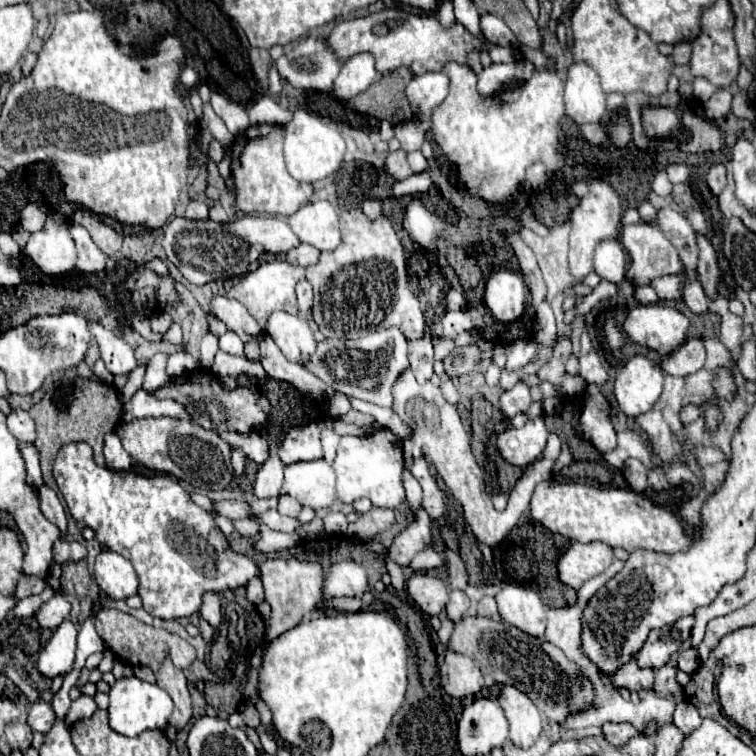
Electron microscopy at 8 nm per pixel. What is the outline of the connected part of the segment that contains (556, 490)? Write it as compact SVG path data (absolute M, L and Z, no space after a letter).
M552 480L540 482L530 500L532 518L544 524L548 530L558 532L576 542L604 542L610 548L654 550L654 552L678 552L690 546L690 538L684 534L682 520L652 504L638 492L612 486L590 484L556 484Z

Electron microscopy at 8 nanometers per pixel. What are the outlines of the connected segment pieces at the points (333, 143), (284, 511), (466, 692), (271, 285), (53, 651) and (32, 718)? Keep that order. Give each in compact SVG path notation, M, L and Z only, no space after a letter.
M296 110L294 118L286 124L284 138L284 158L288 172L300 182L318 182L340 170L344 160L346 144L340 130L334 124L328 124L316 116L310 116L304 110Z
M282 496L280 502L278 502L278 512L280 512L282 516L296 518L296 516L300 514L300 510L302 510L302 506L300 506L294 498L290 498L290 496Z
M454 650L446 652L446 660L440 668L440 676L444 690L454 698L476 696L484 686L484 676L474 666L474 662L470 662L470 658Z
M274 260L274 262L266 262L260 264L254 272L248 272L240 278L238 284L234 284L228 290L228 298L234 298L238 302L242 302L246 306L246 310L250 312L250 316L258 322L258 326L264 330L268 318L274 312L288 312L288 314L298 314L298 304L296 304L296 292L294 286L296 282L304 276L304 268L300 266L290 266L284 260Z
M66 620L54 630L48 644L40 650L38 670L46 678L64 676L72 670L74 658L76 658L76 626L70 620Z
M40 698L38 702L34 702L34 704L30 706L30 712L28 712L28 726L30 726L34 732L48 734L52 722L54 722L54 718L56 718L56 716L54 716L54 710L52 710L50 700Z

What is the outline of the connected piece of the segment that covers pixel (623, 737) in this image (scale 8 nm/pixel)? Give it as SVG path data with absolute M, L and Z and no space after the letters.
M610 722L602 726L602 732L604 732L604 738L608 740L608 744L612 744L612 746L624 746L632 736L638 734L634 730L634 726L630 726L630 724L610 724Z

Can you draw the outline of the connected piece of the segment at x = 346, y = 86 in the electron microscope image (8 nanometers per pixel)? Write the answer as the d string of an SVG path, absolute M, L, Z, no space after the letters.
M362 52L344 62L342 72L334 82L334 94L342 100L350 100L356 94L368 90L372 82L376 82L378 72L374 66L374 56L370 52Z

